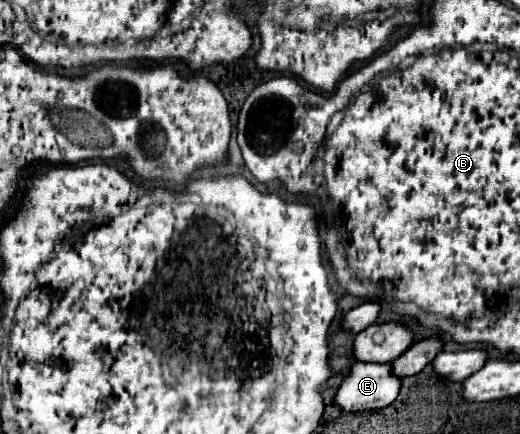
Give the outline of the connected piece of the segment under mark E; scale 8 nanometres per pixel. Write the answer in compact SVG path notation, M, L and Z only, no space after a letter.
M355 361L333 397L335 405L343 411L367 411L391 405L399 393L401 381L391 377L389 371L389 363L375 365Z

